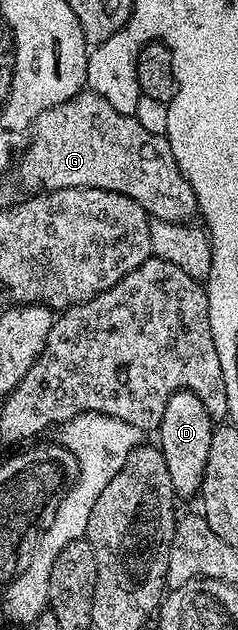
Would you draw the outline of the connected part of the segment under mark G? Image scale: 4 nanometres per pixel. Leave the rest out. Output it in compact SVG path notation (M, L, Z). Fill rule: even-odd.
M81 91L73 95L66 103L58 103L54 107L50 107L36 121L30 130L27 145L24 146L23 153L18 157L18 169L20 165L20 181L28 188L28 191L51 191L53 189L101 189L102 191L112 191L121 193L130 199L134 199L134 203L138 203L144 208L149 218L157 221L175 221L177 223L189 222L197 212L196 200L194 199L194 191L189 185L189 181L184 178L178 163L174 159L174 151L170 147L168 138L162 134L150 134L144 130L140 122L136 121L135 116L125 115L120 112L115 104L111 105L108 99L102 98L101 94L91 91Z

